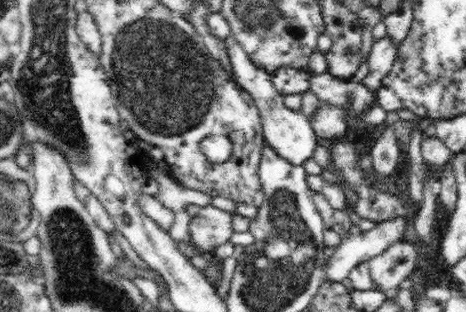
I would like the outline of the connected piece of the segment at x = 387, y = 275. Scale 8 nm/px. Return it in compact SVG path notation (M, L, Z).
M408 240L393 243L384 252L369 259L372 281L382 291L397 287L399 283L412 275L418 254L419 250L416 245Z

